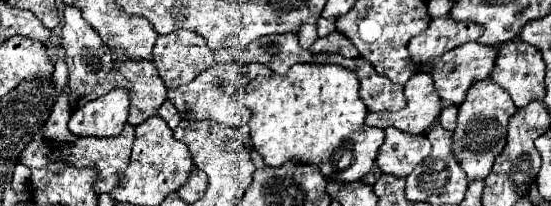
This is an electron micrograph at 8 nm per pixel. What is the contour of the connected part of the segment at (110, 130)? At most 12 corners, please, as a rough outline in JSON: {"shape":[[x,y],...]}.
{"shape":[[123,87],[79,107],[69,129],[79,137],[115,137],[127,125]]}

